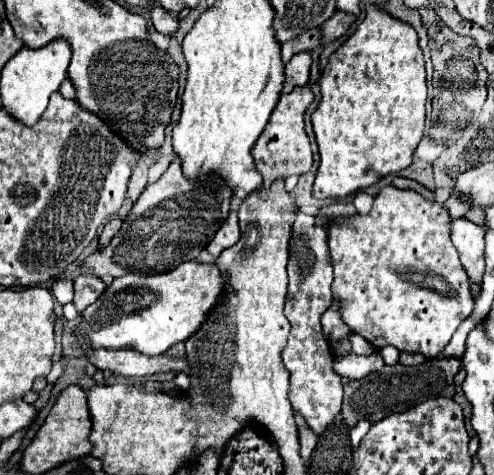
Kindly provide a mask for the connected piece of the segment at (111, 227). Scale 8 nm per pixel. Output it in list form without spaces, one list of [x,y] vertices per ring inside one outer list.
[[[120,219],[108,221],[108,223],[106,223],[106,227],[104,227],[104,229],[102,229],[102,233],[100,233],[100,245],[108,245],[108,241],[118,233],[120,225],[122,225],[122,221],[120,221]]]

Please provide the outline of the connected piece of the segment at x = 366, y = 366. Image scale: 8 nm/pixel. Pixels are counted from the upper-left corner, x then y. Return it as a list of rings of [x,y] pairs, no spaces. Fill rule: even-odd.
[[[374,353],[370,357],[360,357],[360,355],[348,355],[348,357],[342,357],[342,359],[336,359],[334,361],[334,371],[340,375],[340,377],[350,377],[350,379],[360,379],[360,377],[366,377],[368,373],[376,373],[384,367],[386,363],[382,361],[382,357],[379,353]]]

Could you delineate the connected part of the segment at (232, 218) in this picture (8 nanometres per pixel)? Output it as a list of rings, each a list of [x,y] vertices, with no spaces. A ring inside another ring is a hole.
[[[230,211],[228,219],[222,223],[222,227],[218,229],[218,233],[214,235],[214,239],[208,243],[206,251],[212,253],[214,257],[218,257],[224,249],[232,247],[236,241],[240,239],[240,227],[238,227],[238,213]]]

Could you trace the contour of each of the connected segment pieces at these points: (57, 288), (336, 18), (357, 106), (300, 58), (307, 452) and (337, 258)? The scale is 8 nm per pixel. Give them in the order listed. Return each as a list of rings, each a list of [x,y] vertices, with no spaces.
[[[58,279],[56,283],[54,283],[54,287],[52,287],[52,293],[54,293],[54,297],[56,297],[56,301],[58,303],[70,303],[72,301],[72,295],[74,295],[74,281],[72,279]]]
[[[336,11],[336,13],[334,13],[334,15],[320,27],[320,29],[322,29],[322,45],[326,45],[326,43],[338,39],[340,35],[344,35],[354,19],[356,19],[354,15]]]
[[[368,5],[364,21],[354,35],[330,55],[318,83],[322,99],[312,113],[314,135],[320,149],[320,167],[312,191],[316,199],[344,199],[412,163],[412,153],[422,139],[426,119],[426,71],[418,33],[412,25],[396,21],[396,17],[378,5]]]
[[[298,53],[296,57],[292,57],[292,61],[284,67],[282,93],[286,93],[288,89],[294,89],[294,87],[304,87],[308,83],[310,63],[312,63],[310,53]]]
[[[294,415],[296,417],[296,425],[298,425],[298,433],[300,433],[300,447],[302,447],[302,457],[304,459],[310,459],[314,447],[316,447],[316,439],[318,435],[312,433],[312,429],[308,429],[308,423],[300,417],[300,415]]]
[[[384,187],[366,215],[352,219],[338,217],[328,227],[328,247],[334,265],[334,299],[342,303],[342,319],[350,331],[366,337],[376,349],[394,345],[400,351],[422,353],[426,357],[438,357],[458,325],[472,315],[474,297],[466,283],[464,269],[458,253],[450,241],[448,231],[450,215],[436,203],[420,197],[414,191]]]

